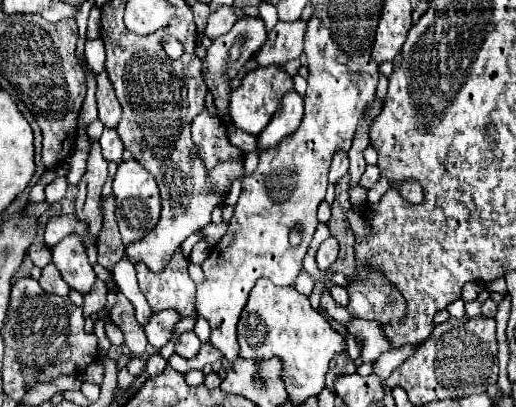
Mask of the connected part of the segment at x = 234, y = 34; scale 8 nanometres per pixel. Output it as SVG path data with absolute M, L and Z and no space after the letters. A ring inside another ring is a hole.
M245 17L239 19L235 23L235 27L221 37L215 37L211 47L207 49L207 55L203 57L203 81L205 87L213 93L213 101L215 101L215 109L217 109L217 117L223 121L229 121L229 99L231 99L231 79L235 79L243 67L247 65L247 61L253 57L253 53L265 43L267 33L265 33L265 25L263 19L255 19L255 17Z

